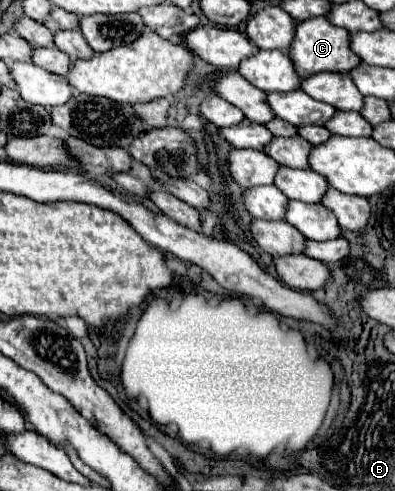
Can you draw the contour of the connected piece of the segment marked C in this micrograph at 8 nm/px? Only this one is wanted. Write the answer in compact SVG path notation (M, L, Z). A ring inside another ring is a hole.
M313 17L309 21L297 23L295 37L291 41L287 55L303 79L311 77L319 71L345 71L345 73L349 73L349 69L353 69L355 65L361 63L361 59L355 53L351 53L351 49L349 49L349 33L341 27L331 25L325 17Z

